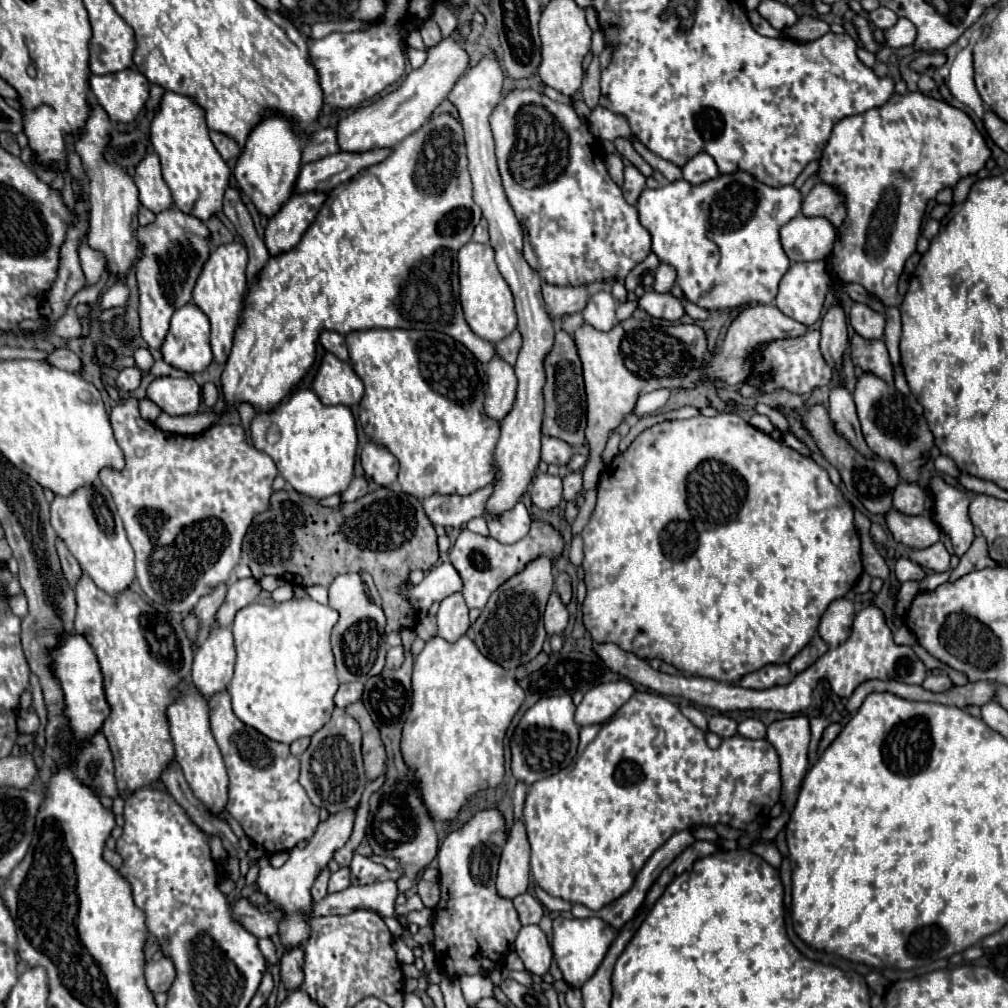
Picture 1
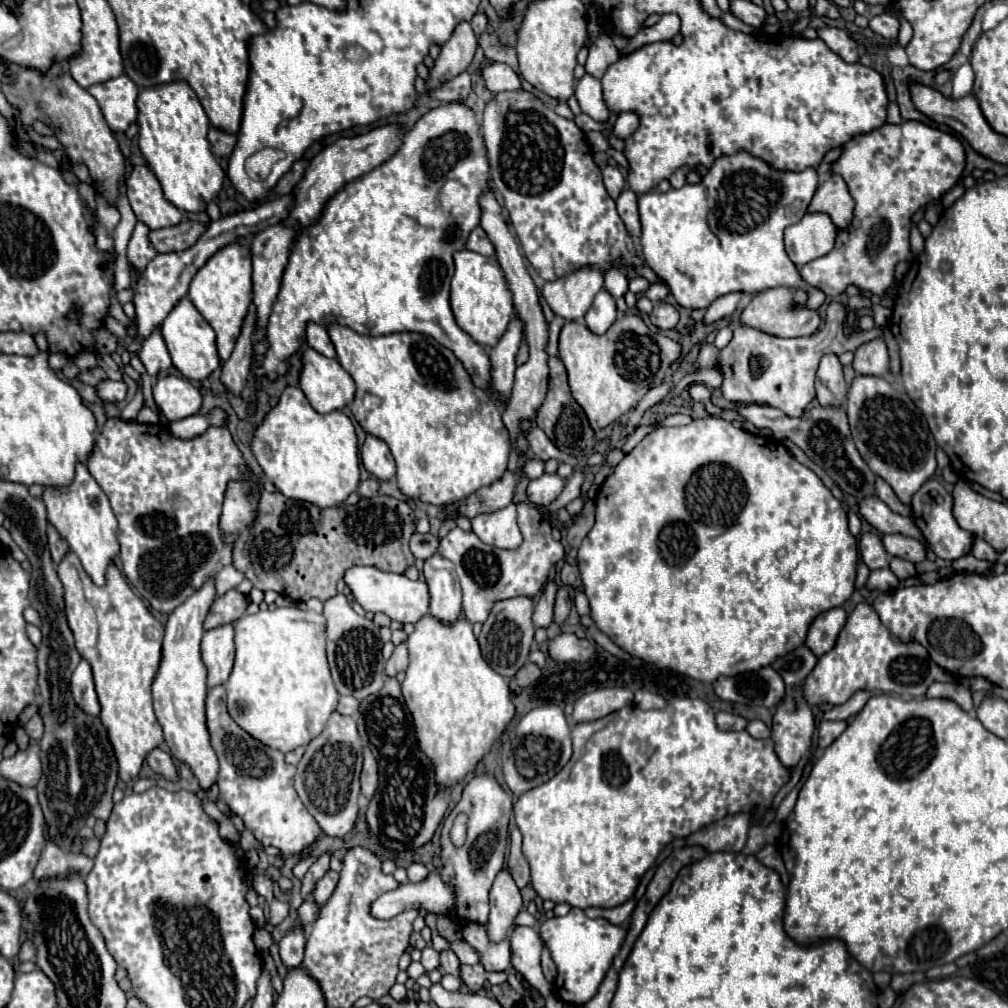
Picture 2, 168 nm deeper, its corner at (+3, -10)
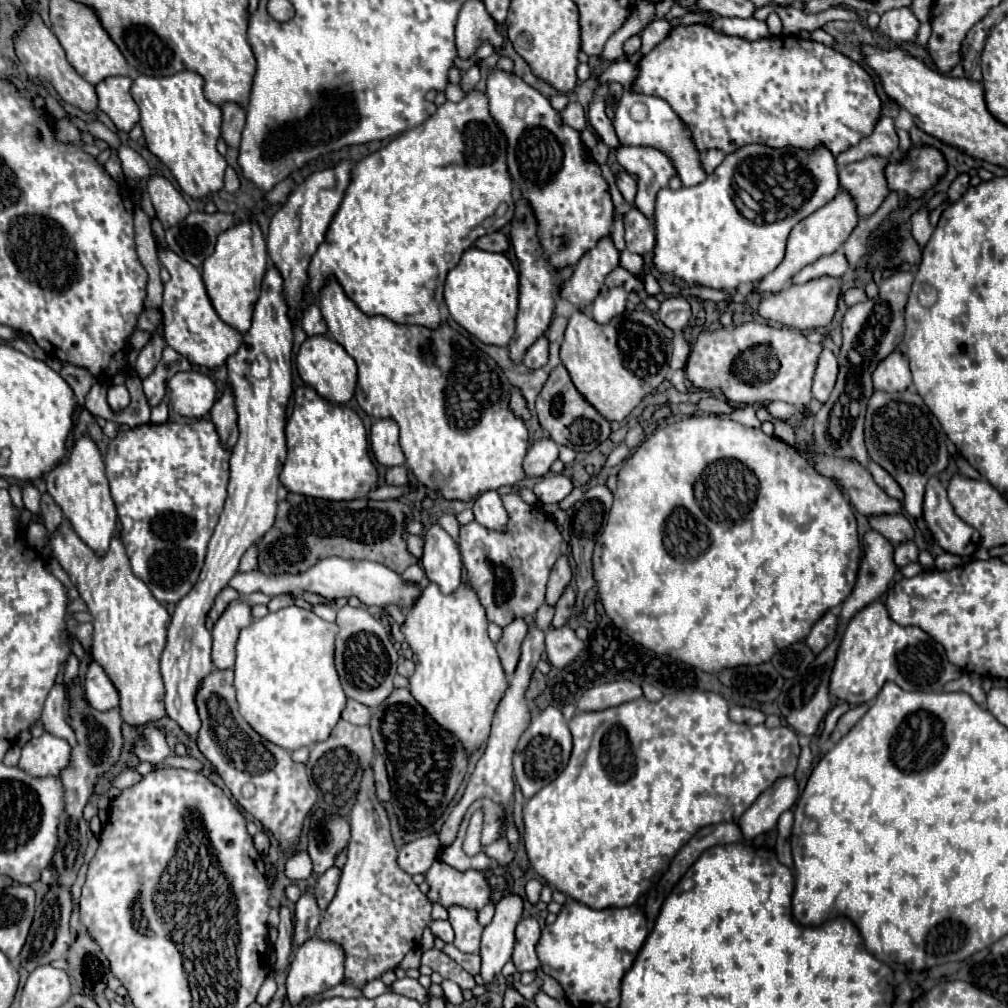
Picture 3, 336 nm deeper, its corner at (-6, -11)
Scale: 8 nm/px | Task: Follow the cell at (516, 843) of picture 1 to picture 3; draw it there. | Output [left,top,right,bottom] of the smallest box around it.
[481,896,523,982]

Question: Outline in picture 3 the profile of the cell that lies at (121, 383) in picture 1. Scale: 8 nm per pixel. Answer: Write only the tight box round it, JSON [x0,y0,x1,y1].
[107,386,129,412]

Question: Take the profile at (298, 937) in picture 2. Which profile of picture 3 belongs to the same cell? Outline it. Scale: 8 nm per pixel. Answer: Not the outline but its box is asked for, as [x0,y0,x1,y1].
[293,888,321,944]

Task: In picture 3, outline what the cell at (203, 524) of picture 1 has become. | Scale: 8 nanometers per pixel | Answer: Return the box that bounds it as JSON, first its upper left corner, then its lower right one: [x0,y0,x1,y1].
[105,420,231,602]

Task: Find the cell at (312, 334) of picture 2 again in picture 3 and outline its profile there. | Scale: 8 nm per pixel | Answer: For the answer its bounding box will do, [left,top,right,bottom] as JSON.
[301,304,327,336]

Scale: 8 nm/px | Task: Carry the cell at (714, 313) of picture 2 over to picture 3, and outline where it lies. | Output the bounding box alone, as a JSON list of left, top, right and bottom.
[759,188,859,292]

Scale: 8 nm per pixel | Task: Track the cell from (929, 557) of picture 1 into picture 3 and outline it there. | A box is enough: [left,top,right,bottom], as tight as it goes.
[869,514,913,544]

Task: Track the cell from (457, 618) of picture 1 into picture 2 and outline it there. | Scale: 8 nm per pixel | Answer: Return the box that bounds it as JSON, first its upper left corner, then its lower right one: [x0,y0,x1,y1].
[424,553,462,625]

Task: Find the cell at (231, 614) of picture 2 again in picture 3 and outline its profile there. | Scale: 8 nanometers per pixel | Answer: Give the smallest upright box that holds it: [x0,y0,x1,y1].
[205,588,239,630]

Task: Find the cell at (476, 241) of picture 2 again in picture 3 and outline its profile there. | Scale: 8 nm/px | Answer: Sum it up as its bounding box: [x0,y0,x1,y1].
[475,232,509,252]

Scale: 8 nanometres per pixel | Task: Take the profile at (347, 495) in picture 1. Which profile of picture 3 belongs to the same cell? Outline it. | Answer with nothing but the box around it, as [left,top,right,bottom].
[385,466,409,486]

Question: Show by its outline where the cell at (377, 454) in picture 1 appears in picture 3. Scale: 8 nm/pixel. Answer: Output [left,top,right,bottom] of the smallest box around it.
[371,418,405,468]

